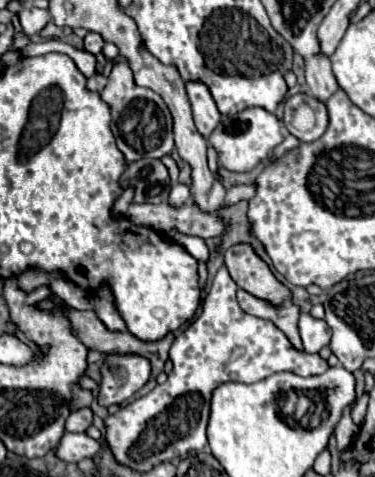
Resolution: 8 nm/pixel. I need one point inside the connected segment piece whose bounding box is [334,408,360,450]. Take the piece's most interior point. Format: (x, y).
(345, 433)

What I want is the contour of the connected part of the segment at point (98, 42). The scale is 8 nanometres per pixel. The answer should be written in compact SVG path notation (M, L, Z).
M88 32L86 38L84 38L84 50L90 52L90 54L100 54L102 52L102 46L104 46L104 40L102 36L94 34L94 32Z

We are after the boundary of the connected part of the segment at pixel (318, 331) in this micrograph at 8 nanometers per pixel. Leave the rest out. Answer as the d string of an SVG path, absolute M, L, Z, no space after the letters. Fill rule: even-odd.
M300 314L298 330L300 330L300 338L302 338L306 352L318 352L320 348L328 346L328 342L330 342L328 324L324 320L312 318L310 314Z

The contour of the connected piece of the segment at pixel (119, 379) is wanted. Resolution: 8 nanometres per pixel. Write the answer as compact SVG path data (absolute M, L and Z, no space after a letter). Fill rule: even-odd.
M102 354L100 364L100 390L98 404L110 406L128 400L134 392L138 392L152 374L152 364L148 358L138 354Z

